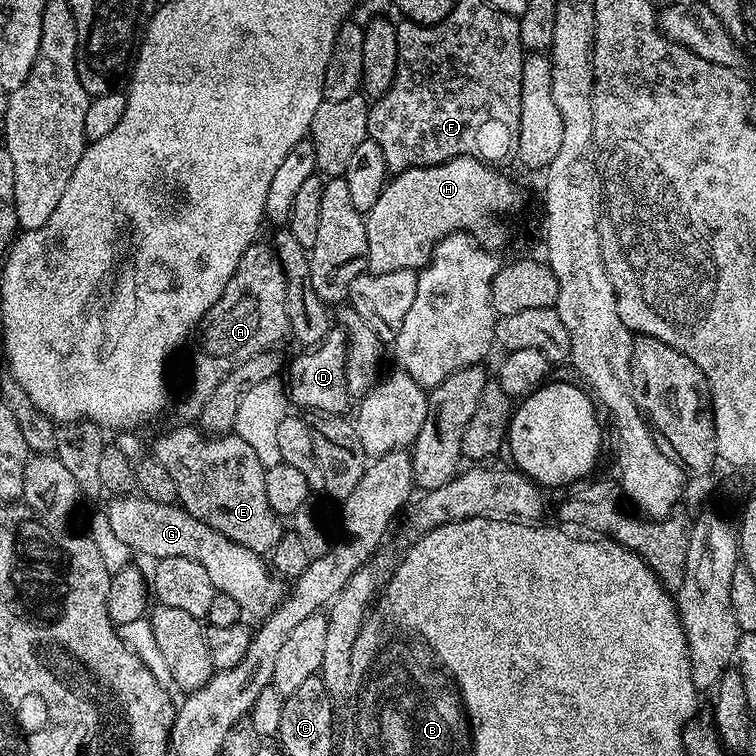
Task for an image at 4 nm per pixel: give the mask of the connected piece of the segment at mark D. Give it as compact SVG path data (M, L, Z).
M339 326L329 327L326 338L321 344L317 344L315 348L301 351L301 356L296 356L292 360L292 365L287 365L286 376L288 372L288 380L286 379L286 391L290 397L291 403L296 404L300 408L309 408L312 414L344 414L349 410L348 403L350 397L348 395L348 387L346 386L346 354L348 353L348 336L343 328Z

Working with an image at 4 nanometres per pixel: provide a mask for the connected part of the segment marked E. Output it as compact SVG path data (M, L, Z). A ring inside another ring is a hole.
M199 427L176 428L165 436L156 440L156 445L151 445L151 455L158 462L166 466L167 473L174 478L174 486L177 487L176 499L180 507L186 509L198 522L206 522L218 534L226 534L234 542L246 546L250 550L261 554L271 553L274 546L283 538L286 528L282 526L281 517L274 510L270 510L270 502L266 498L266 478L264 477L265 466L258 462L258 454L247 442L235 434L212 434L205 435Z

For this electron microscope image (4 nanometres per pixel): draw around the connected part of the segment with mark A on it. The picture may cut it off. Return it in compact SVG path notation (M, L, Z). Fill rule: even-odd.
M257 242L242 254L238 270L222 290L222 298L200 320L194 336L196 349L192 352L192 389L180 404L181 414L199 417L200 407L218 390L218 382L230 370L246 362L246 358L254 358L254 354L273 351L288 335L284 271L271 243Z

